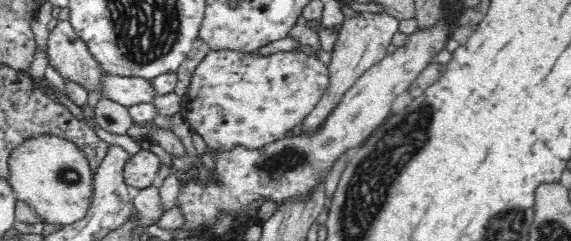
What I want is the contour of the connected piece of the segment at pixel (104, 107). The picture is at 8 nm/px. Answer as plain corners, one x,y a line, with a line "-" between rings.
101,98
95,108
94,122
100,128
120,136
127,134
133,124
133,118
127,106
106,98

